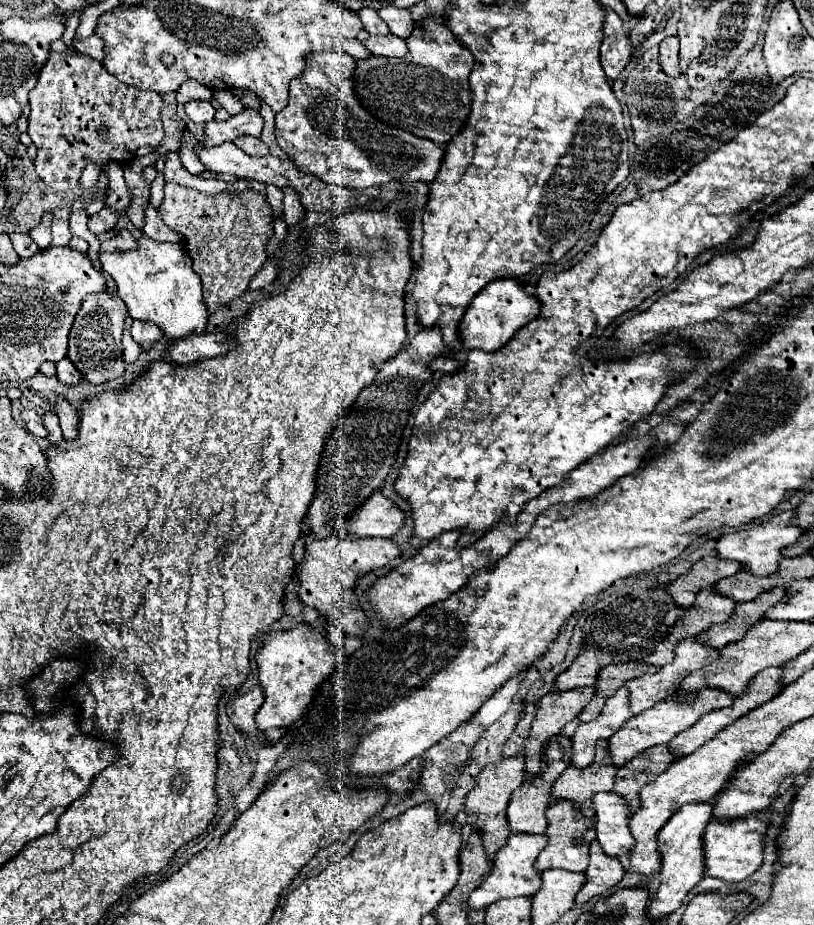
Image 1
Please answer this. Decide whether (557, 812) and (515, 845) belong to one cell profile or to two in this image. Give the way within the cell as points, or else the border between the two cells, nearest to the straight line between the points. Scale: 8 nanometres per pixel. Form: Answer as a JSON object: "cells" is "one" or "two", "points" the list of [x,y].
{"cells":"two","points":[[541,873],[535,869],[535,863],[540,852],[548,843],[548,837],[545,834]]}

